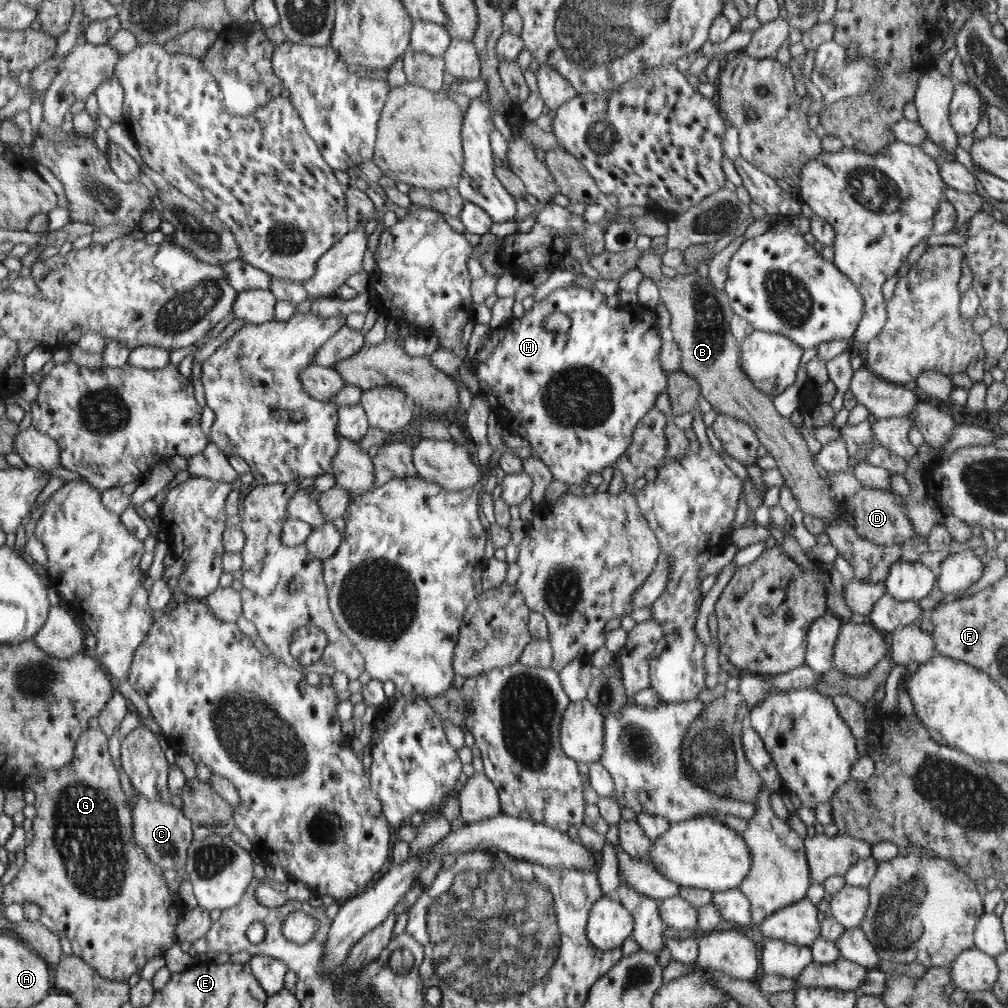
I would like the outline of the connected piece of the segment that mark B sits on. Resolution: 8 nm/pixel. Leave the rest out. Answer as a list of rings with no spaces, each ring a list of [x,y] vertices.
[[[682,270],[672,278],[662,277],[662,280],[657,282],[657,288],[661,296],[660,301],[670,312],[670,328],[681,352],[681,370],[698,381],[701,388],[701,397],[706,399],[718,413],[736,417],[750,425],[750,428],[760,439],[760,444],[765,446],[767,452],[775,458],[777,469],[782,473],[785,484],[792,490],[794,498],[798,500],[799,510],[804,515],[824,519],[826,526],[840,518],[841,513],[838,510],[842,510],[842,508],[832,501],[828,482],[820,477],[800,429],[797,429],[789,418],[782,417],[776,411],[773,398],[757,389],[750,377],[747,377],[745,370],[741,368],[740,342],[731,333],[731,318],[734,312],[730,306],[728,293],[724,289],[717,290],[708,277],[702,277],[696,273],[690,275]]]

